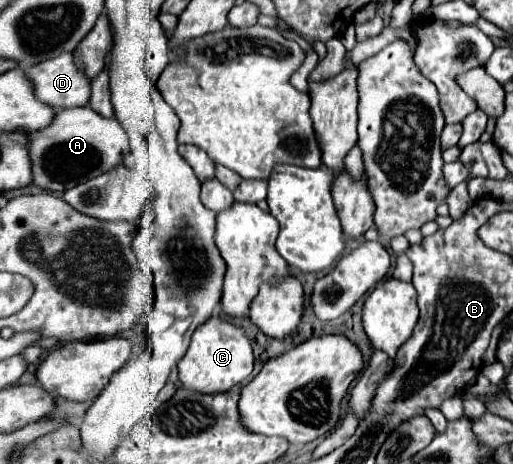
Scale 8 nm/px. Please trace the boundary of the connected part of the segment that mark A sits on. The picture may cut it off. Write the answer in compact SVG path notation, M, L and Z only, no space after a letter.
M89 106L81 108L59 108L55 110L55 118L49 126L29 134L29 158L31 158L31 172L33 172L33 184L49 190L49 192L65 192L73 188L75 184L81 184L89 178L95 178L113 166L121 164L123 154L129 150L129 140L123 130L123 126L115 118L103 118Z

